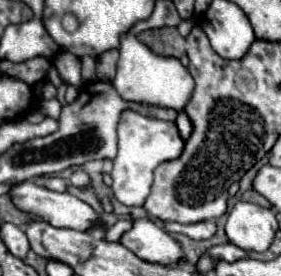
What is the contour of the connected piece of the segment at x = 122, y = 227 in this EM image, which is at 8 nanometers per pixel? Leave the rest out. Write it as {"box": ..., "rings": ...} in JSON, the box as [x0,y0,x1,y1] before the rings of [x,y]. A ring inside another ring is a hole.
{"box":[105,219,133,241],"rings":[[[125,219],[117,221],[113,227],[109,227],[109,229],[105,231],[105,239],[107,239],[107,241],[119,241],[119,239],[131,229],[131,225],[133,225],[133,221],[125,221]]]}

